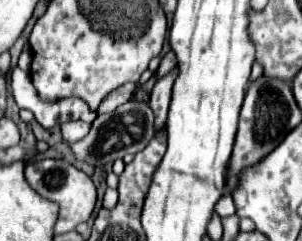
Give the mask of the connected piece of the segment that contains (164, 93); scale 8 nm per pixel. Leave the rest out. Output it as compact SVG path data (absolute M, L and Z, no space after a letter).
M179 68L171 70L171 74L157 80L153 90L151 90L149 104L151 104L153 112L155 112L155 130L161 130L165 120L167 120L169 102L171 102L171 88L173 88L173 82L175 82L175 72L179 72Z

